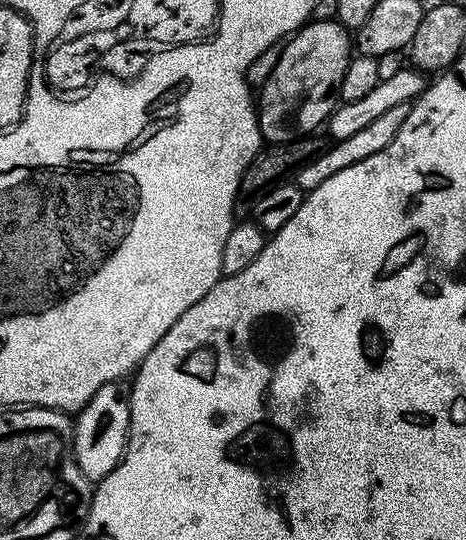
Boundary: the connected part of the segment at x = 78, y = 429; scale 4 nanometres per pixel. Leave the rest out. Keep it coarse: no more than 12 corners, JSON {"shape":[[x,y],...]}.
{"shape":[[102,384],[74,418],[76,470],[99,480],[124,458],[132,395]]}

